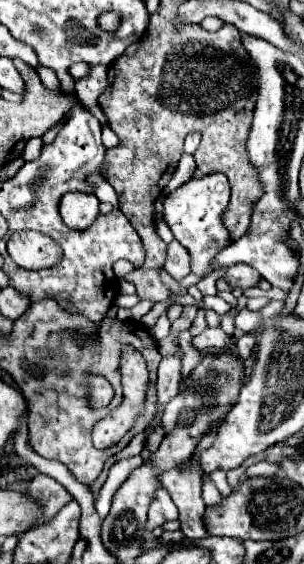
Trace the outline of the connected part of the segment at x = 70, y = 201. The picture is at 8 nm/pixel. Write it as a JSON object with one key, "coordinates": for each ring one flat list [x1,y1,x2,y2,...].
{"coordinates":[[67,193,61,197,59,215,69,229,85,231,99,215,99,199,89,193]]}

